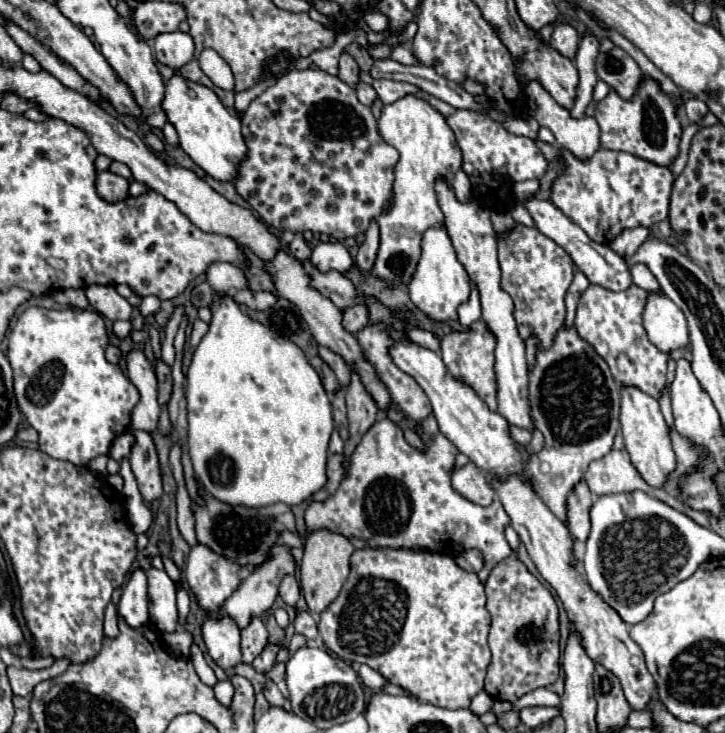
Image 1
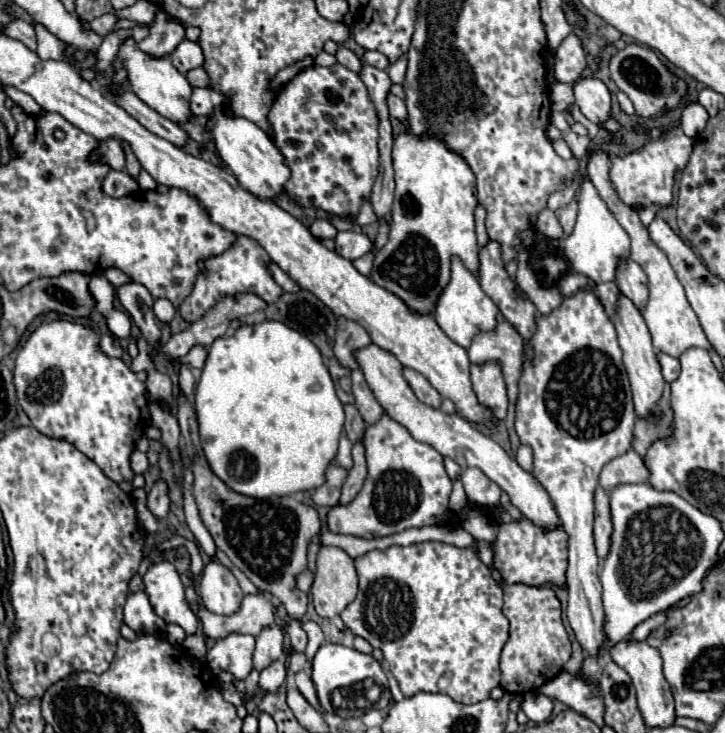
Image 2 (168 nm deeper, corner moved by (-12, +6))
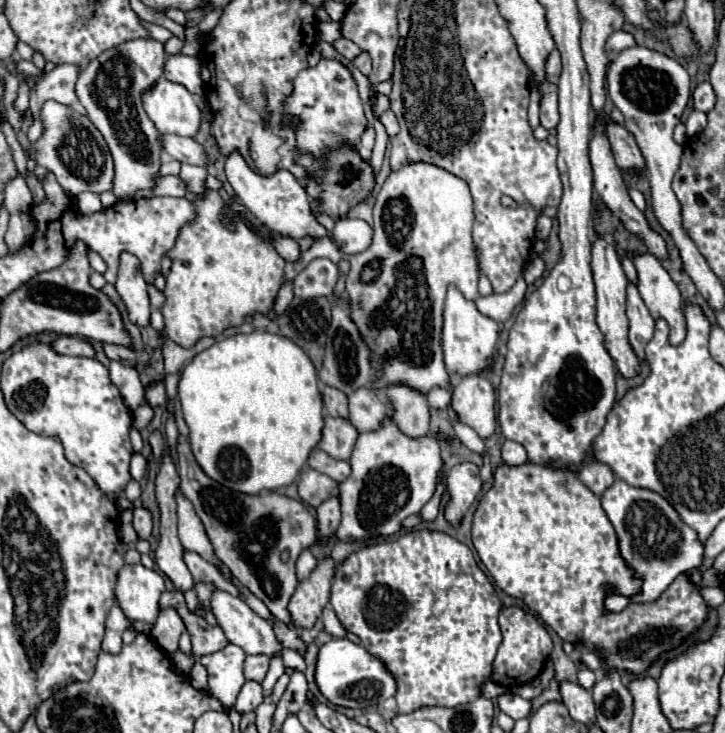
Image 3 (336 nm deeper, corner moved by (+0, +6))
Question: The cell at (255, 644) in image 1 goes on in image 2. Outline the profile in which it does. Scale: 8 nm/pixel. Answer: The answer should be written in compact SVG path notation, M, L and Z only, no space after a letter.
M272 624L264 628L256 636L256 650L254 650L254 668L260 672L264 670L270 662L278 660L282 654L282 644L284 644L284 634L282 628Z

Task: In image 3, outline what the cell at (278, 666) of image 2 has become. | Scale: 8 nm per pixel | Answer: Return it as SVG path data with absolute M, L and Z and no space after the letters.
M246 682L238 694L234 708L240 714L248 714L248 712L254 712L262 700L264 700L262 686L258 682Z

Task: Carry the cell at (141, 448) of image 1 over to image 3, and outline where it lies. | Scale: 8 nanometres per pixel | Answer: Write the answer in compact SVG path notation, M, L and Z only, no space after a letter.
M136 508L134 510L134 530L140 540L148 540L152 532L152 516L146 508Z

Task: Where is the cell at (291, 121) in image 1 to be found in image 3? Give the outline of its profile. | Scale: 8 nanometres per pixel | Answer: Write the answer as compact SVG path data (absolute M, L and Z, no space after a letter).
M320 58L314 68L306 68L296 76L294 92L286 100L286 114L292 116L290 124L298 128L296 140L300 156L296 158L296 162L304 164L312 176L324 174L322 156L332 146L336 148L342 142L350 142L352 146L356 146L368 126L350 68L332 58Z

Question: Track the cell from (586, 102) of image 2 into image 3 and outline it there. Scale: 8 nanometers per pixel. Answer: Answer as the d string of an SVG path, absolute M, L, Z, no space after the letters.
M606 118L606 122L608 122L608 138L610 138L610 144L612 144L612 152L614 152L614 158L616 158L618 168L624 170L624 172L628 172L628 170L636 170L636 172L644 170L644 168L646 168L646 160L644 160L638 144L636 144L636 140L634 140L634 136L632 136L624 126L616 126L616 124L610 122L608 118Z

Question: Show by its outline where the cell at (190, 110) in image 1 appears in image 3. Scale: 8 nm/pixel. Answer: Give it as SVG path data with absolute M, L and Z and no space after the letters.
M232 152L226 158L226 176L228 176L228 182L232 184L238 200L258 218L258 222L268 226L272 232L294 238L294 240L300 240L306 236L320 240L328 234L326 228L322 224L318 224L314 212L310 210L310 202L308 202L308 194L306 194L304 186L288 170L278 170L272 176L260 176L248 168L248 164L244 162L244 158L238 152Z

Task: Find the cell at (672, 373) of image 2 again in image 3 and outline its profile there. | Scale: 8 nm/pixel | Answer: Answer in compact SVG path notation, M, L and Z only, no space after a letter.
M634 284L628 286L628 302L626 302L626 314L630 322L628 340L634 348L636 356L644 360L644 346L650 342L654 334L654 318L650 316L648 308L644 306L644 300L638 294L638 288Z

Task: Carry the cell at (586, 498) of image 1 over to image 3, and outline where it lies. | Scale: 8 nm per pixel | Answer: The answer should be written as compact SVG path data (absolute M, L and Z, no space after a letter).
M526 462L526 464L520 464L520 466L498 466L496 472L494 472L494 484L492 488L480 498L478 502L478 508L474 512L474 524L472 524L472 542L474 542L474 548L478 550L478 556L482 560L482 564L488 568L488 572L492 574L492 578L496 580L496 584L512 598L518 598L522 600L530 610L538 612L538 616L562 638L562 640L568 640L576 646L576 650L584 650L584 648L592 648L592 650L600 650L602 652L602 666L606 668L606 672L626 672L630 676L642 676L658 658L662 652L670 652L674 650L676 646L684 644L686 638L690 638L696 630L702 628L702 624L706 622L708 618L708 604L704 602L702 594L700 594L700 588L696 584L692 584L692 580L686 576L686 574L680 574L666 590L664 594L660 596L660 600L654 600L654 602L644 602L644 604L628 604L622 612L608 612L604 608L604 598L606 598L606 586L612 588L612 592L620 594L620 596L634 596L642 590L642 578L636 578L634 576L634 570L626 564L626 560L620 556L620 548L618 548L618 536L616 536L616 530L612 526L612 522L608 520L604 508L600 506L600 498L596 494L592 494L592 490L588 490L580 478L568 470L568 468L552 468L552 466L536 466L532 462Z

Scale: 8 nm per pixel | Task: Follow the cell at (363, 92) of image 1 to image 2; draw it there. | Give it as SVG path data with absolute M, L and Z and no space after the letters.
M388 94L388 96L386 96L386 104L388 104L388 110L390 110L390 116L398 118L400 122L406 120L408 112L406 112L406 102L404 102L404 100L396 98L394 94Z

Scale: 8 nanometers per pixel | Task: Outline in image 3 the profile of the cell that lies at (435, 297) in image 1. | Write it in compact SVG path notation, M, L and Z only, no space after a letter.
M454 286L448 288L444 306L444 334L442 350L446 368L458 376L472 376L482 372L492 372L492 360L496 358L496 342L500 334L500 324L476 310L474 302L468 302Z

